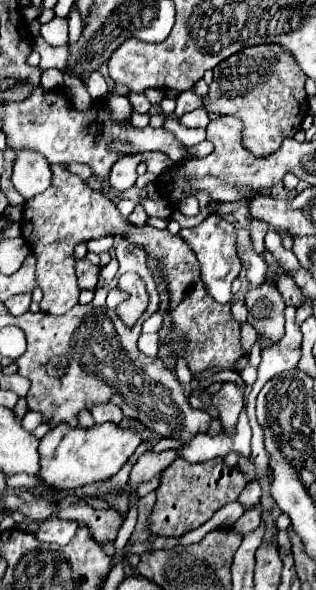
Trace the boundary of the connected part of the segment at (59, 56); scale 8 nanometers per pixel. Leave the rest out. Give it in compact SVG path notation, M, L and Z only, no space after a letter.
M41 35L33 39L33 49L37 49L39 55L41 55L41 63L39 63L41 69L49 69L49 67L63 69L65 63L67 63L67 57L69 57L69 47L67 45L51 47L51 45L45 43L45 39Z

